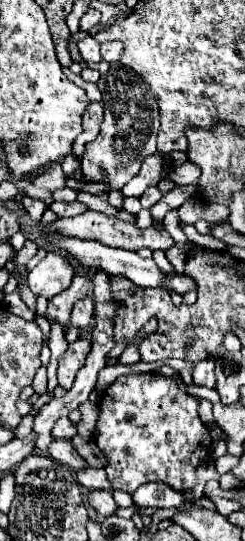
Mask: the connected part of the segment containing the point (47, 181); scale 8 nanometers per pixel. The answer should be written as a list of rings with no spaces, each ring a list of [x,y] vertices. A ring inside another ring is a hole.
[[[57,161],[57,165],[49,165],[45,171],[41,171],[35,179],[33,179],[35,185],[39,187],[45,187],[49,191],[57,189],[57,187],[65,187],[67,185],[67,175],[63,173],[61,169],[61,163]]]

